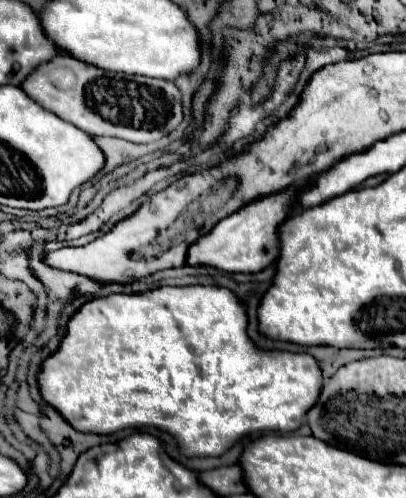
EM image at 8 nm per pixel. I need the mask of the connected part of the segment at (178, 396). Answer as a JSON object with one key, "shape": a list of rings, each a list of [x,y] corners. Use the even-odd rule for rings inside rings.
{"shape":[[[159,287],[153,291],[137,293],[137,295],[109,295],[109,297],[97,297],[87,303],[83,303],[69,319],[67,323],[67,335],[61,339],[55,353],[51,353],[43,365],[41,373],[37,375],[37,385],[41,399],[51,405],[73,429],[79,433],[117,433],[121,429],[129,427],[155,427],[163,433],[169,433],[179,451],[185,457],[217,457],[223,455],[235,441],[241,437],[253,433],[253,431],[295,431],[305,421],[305,411],[313,405],[313,399],[317,399],[317,391],[321,391],[321,369],[317,361],[307,353],[285,353],[285,351],[261,351],[249,343],[249,337],[245,333],[247,329],[247,315],[239,299],[229,291],[221,287]]]}

